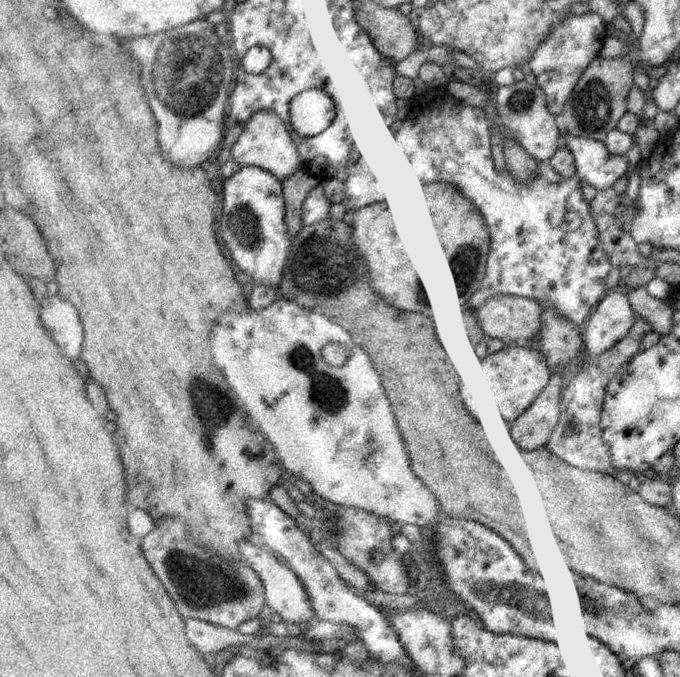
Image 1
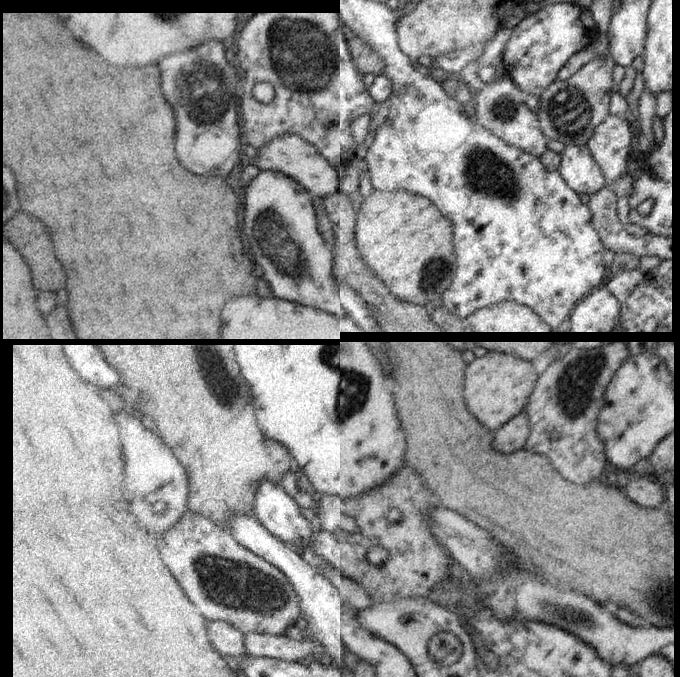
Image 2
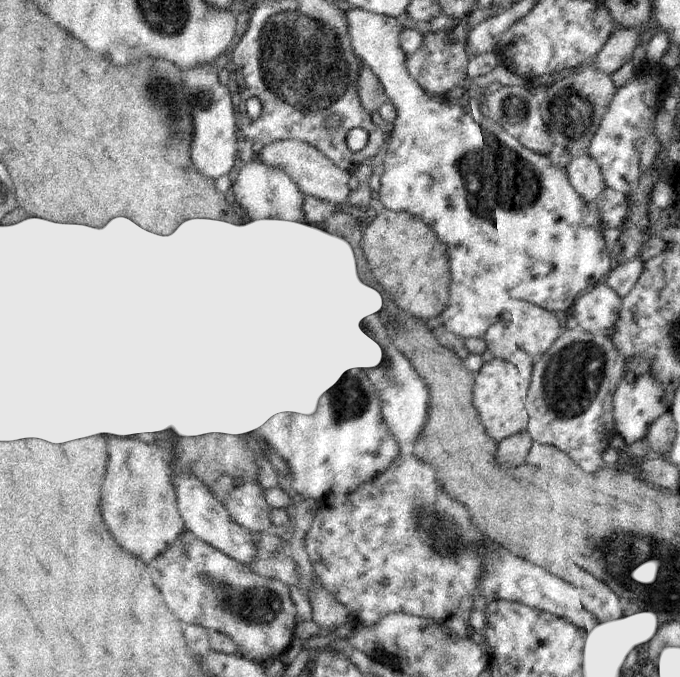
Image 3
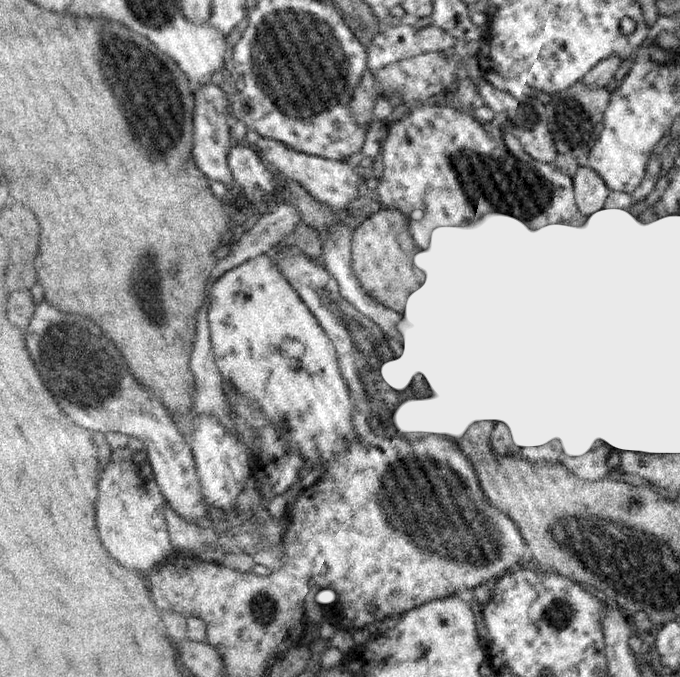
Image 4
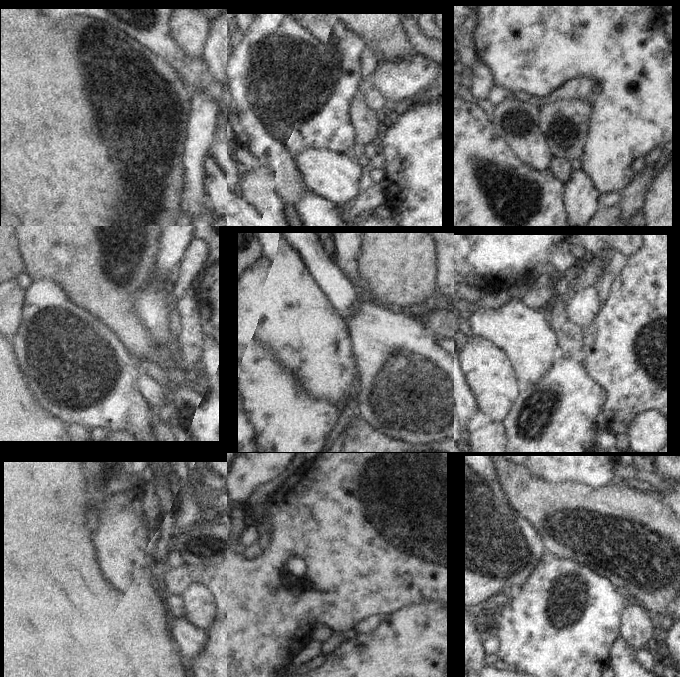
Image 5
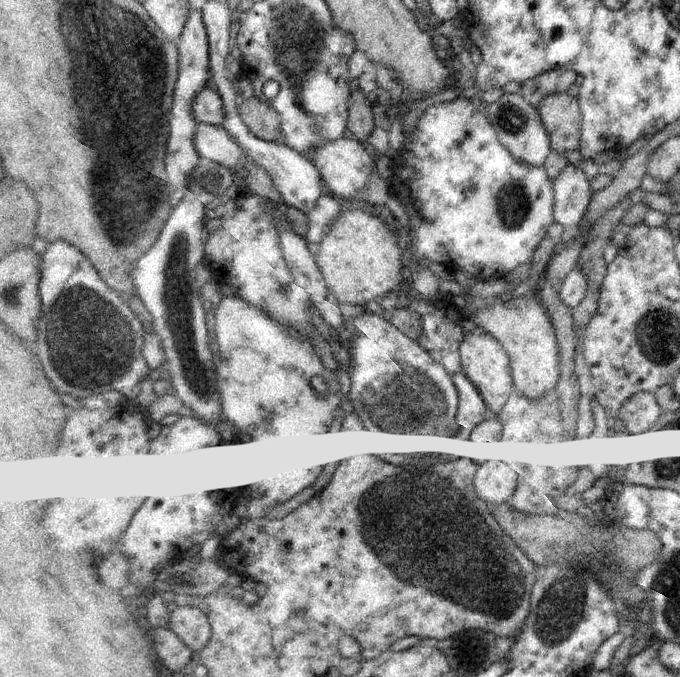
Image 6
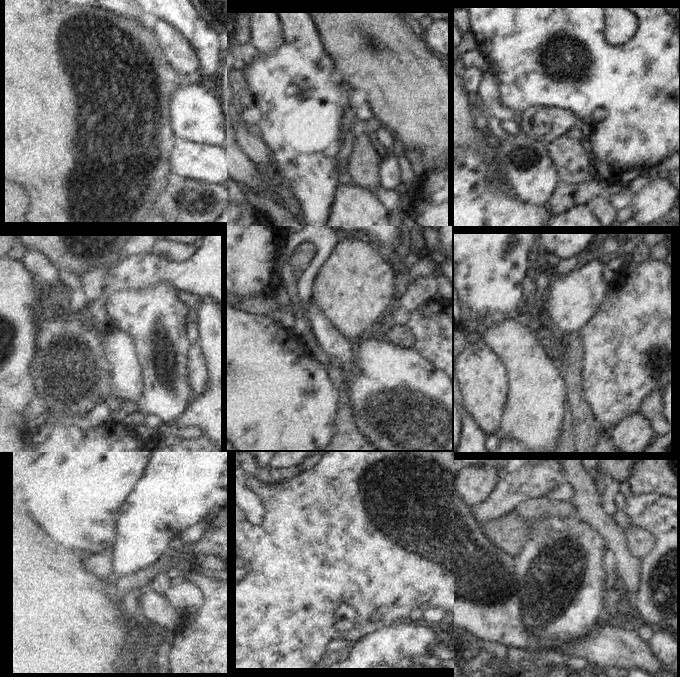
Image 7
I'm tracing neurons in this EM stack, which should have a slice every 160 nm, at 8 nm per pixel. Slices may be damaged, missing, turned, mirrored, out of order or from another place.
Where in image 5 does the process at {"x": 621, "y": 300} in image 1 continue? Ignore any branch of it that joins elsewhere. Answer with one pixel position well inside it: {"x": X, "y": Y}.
{"x": 586, "y": 306}

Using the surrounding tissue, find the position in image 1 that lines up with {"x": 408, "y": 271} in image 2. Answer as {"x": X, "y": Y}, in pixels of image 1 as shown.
{"x": 401, "y": 285}

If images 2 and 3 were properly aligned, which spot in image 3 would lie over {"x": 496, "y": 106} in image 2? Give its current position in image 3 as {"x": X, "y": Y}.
{"x": 503, "y": 101}

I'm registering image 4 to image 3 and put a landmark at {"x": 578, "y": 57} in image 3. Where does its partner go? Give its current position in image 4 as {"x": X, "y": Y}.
{"x": 584, "y": 61}

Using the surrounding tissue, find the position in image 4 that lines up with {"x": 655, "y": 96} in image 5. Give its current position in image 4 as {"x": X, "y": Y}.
{"x": 662, "y": 96}

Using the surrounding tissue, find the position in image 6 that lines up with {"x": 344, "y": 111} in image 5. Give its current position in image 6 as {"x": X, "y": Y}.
{"x": 342, "y": 91}

